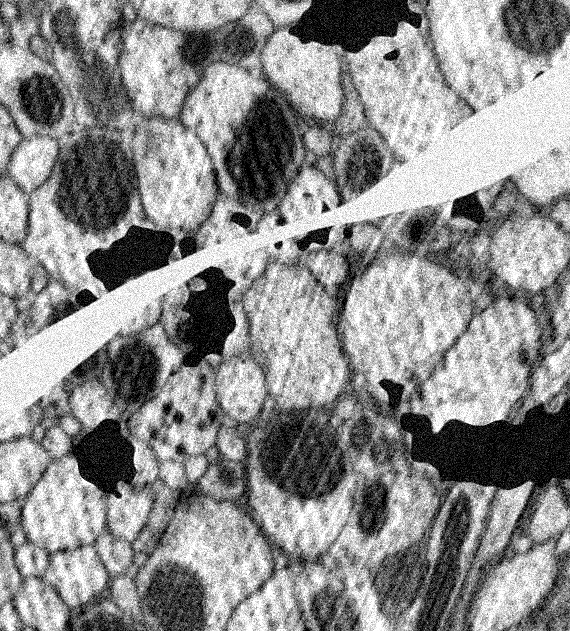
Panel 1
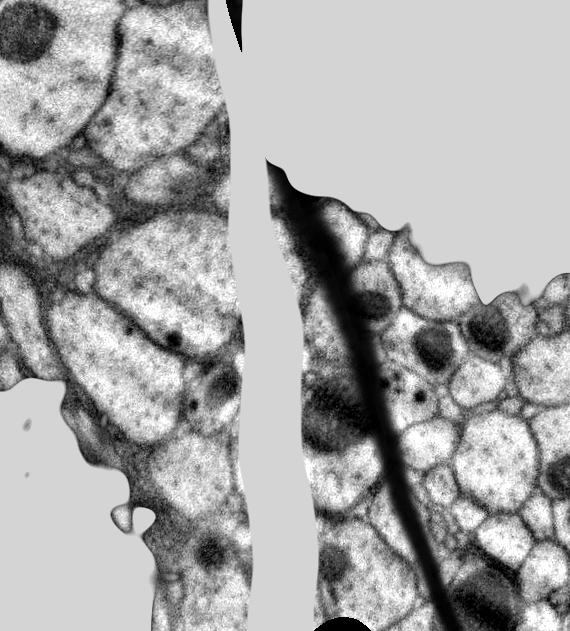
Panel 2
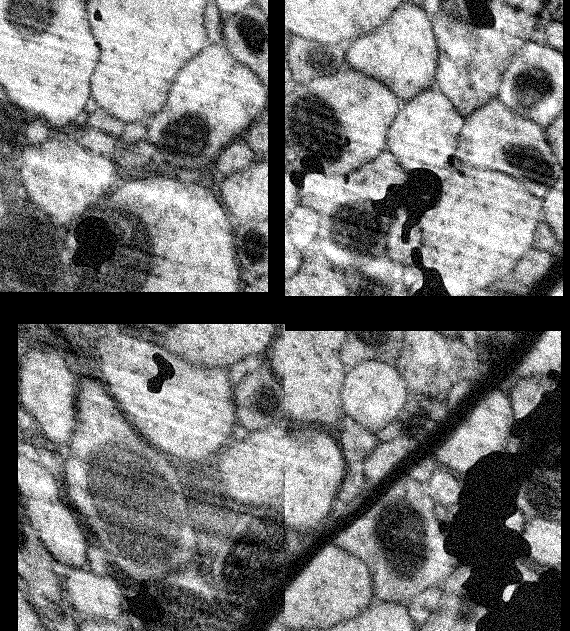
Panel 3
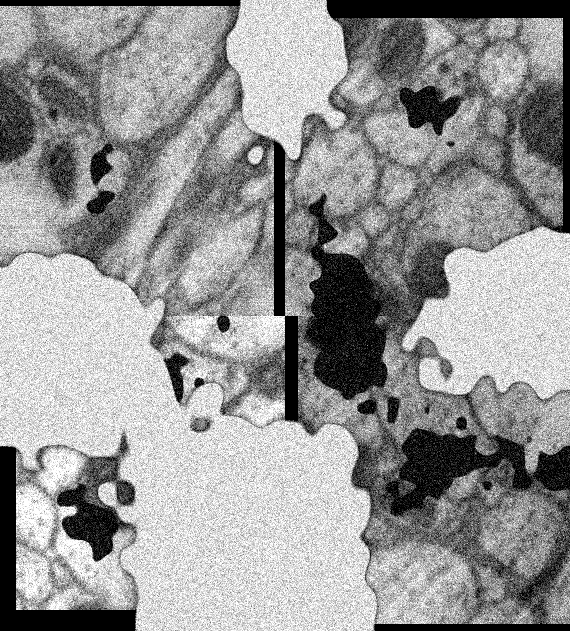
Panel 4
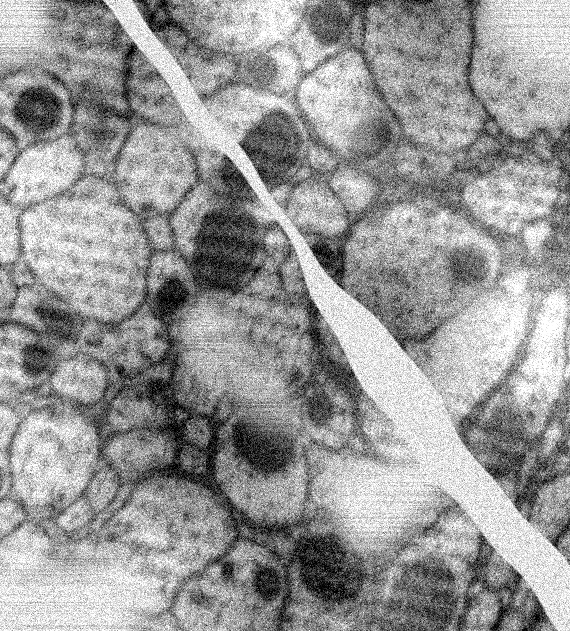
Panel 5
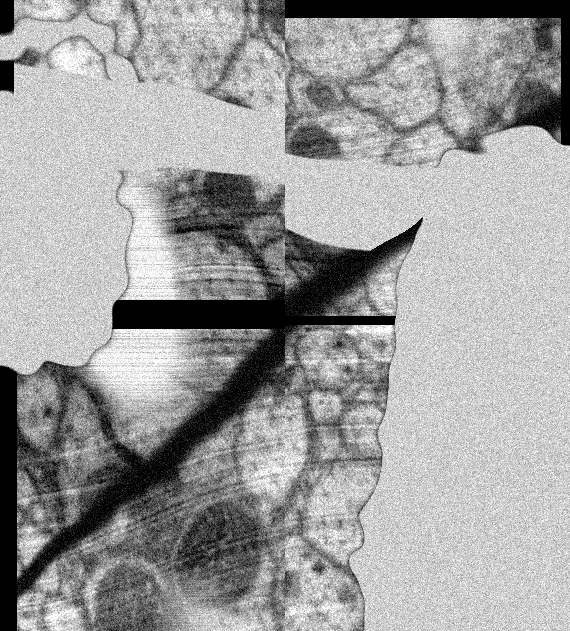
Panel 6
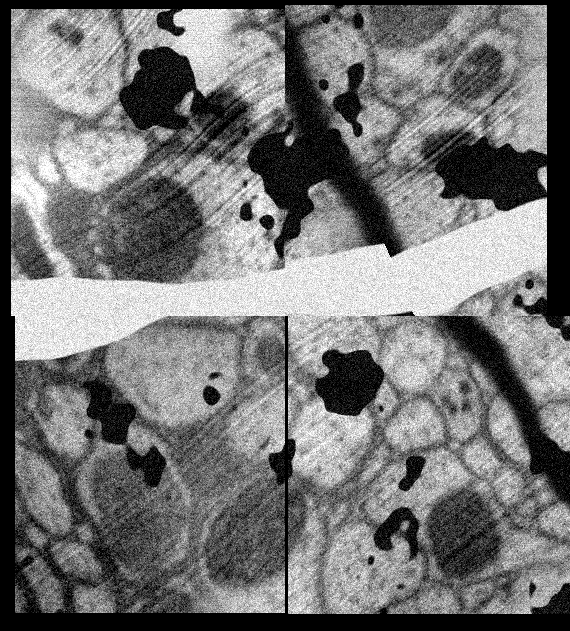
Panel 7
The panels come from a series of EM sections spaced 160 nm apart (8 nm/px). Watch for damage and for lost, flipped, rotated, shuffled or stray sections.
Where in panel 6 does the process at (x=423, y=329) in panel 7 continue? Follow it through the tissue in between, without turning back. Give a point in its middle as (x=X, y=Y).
(x=327, y=356)

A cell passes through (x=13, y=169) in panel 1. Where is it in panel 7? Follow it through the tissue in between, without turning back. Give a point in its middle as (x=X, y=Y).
(x=429, y=137)

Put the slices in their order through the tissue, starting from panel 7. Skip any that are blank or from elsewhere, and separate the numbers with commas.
7, 3, 6, 5, 2, 4, 1

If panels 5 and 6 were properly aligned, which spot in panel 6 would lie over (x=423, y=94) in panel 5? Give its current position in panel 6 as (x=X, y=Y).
(x=189, y=62)

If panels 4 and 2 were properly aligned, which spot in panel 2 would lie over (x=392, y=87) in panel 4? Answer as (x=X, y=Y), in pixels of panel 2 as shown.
(x=447, y=393)

